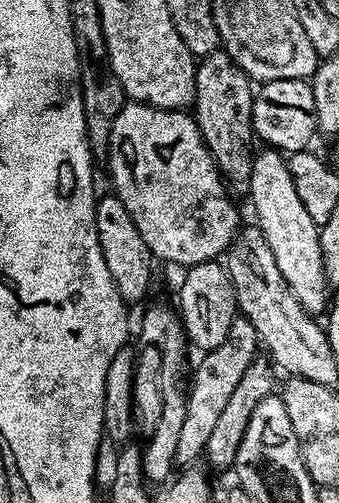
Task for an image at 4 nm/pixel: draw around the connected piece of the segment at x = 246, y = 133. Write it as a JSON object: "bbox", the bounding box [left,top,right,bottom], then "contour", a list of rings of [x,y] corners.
{"bbox":[195,50,255,193],"contour":[[[224,50],[200,57],[195,68],[195,119],[217,168],[234,193],[248,193],[255,155],[253,134],[254,81]]]}

